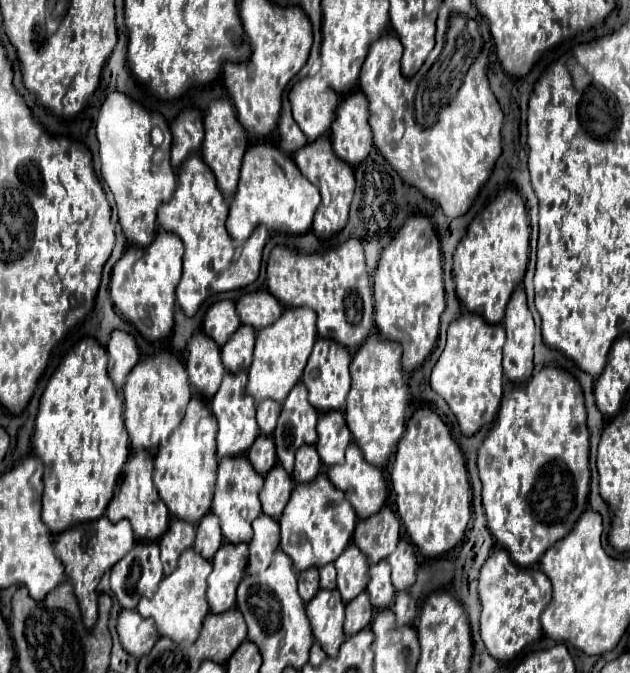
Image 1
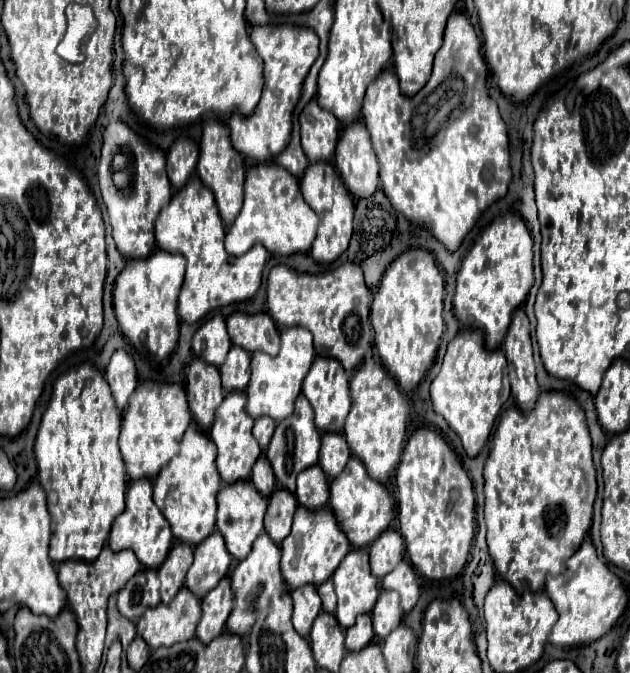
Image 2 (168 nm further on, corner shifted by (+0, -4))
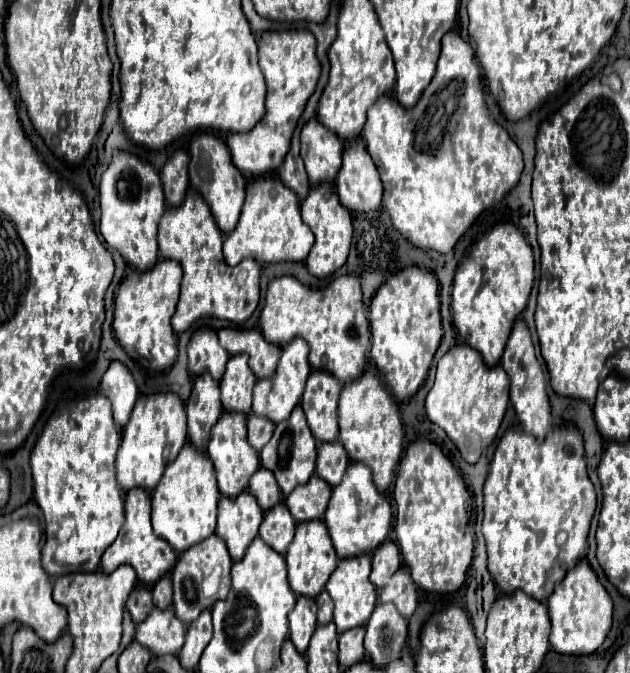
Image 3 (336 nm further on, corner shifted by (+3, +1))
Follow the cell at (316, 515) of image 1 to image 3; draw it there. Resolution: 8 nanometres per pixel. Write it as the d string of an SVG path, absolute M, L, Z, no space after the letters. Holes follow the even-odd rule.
M299 522L295 528L295 540L285 554L285 560L287 560L291 590L295 594L315 598L325 588L331 572L337 566L337 554L333 554L333 542L329 542L329 532L325 530L325 522Z

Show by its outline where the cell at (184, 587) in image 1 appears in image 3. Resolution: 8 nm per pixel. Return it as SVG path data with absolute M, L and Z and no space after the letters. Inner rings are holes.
M173 608L151 610L149 616L137 624L135 640L157 656L179 654L183 648L187 626L175 616Z

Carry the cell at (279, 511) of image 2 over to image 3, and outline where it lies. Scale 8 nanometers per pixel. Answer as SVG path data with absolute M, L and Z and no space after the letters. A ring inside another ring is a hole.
M279 502L277 506L273 506L273 510L265 512L265 518L259 528L259 536L275 552L279 554L287 552L295 536L295 520L289 514L289 508L285 506L285 502Z

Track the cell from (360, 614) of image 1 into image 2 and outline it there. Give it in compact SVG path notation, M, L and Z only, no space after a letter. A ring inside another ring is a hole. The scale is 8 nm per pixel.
M360 615L358 621L346 629L346 651L360 651L364 649L370 641L374 639L374 631L372 631L372 619L370 615Z

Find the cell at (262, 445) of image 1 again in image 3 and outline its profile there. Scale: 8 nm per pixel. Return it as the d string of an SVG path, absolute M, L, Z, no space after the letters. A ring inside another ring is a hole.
M263 466L257 470L257 474L253 474L253 478L249 478L249 492L257 498L263 510L273 508L281 500L281 490L277 486L277 480Z

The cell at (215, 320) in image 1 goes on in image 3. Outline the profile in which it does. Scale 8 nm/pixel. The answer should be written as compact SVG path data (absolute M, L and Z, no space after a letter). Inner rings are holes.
M199 328L197 332L193 332L187 354L191 374L209 372L215 380L223 376L225 364L229 360L229 352L219 344L217 332L211 328Z

